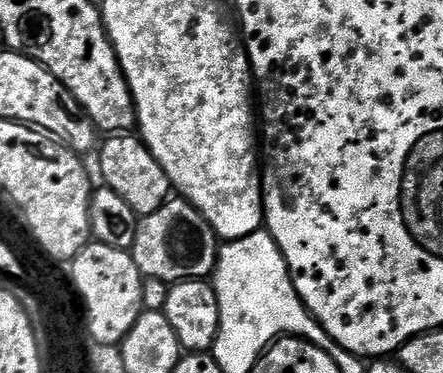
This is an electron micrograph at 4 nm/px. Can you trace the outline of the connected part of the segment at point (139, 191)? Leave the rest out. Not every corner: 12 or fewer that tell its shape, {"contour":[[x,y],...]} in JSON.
{"contour":[[138,134],[98,148],[102,182],[140,217],[172,198],[165,169]]}

